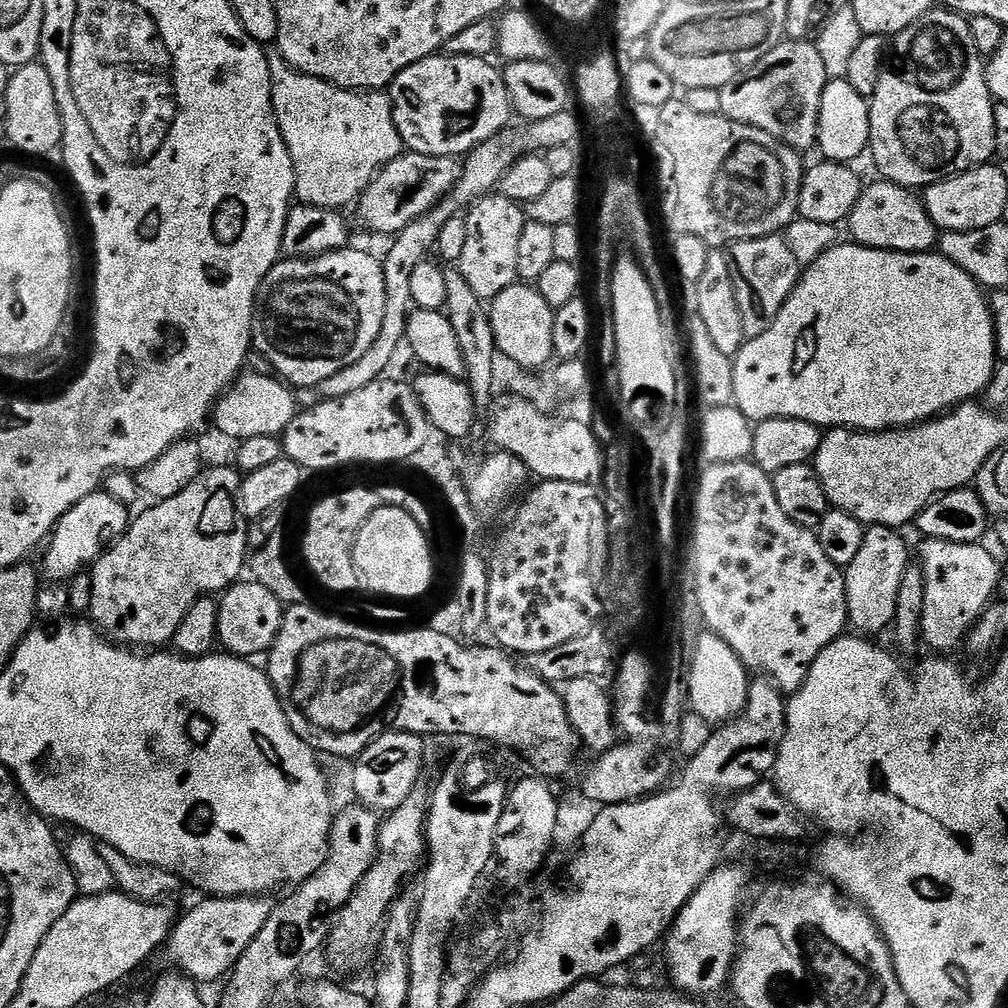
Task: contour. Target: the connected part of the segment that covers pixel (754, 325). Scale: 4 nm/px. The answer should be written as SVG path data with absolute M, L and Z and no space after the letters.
M780 234L739 240L731 245L730 259L734 294L738 298L738 310L742 310L742 330L747 339L753 340L758 334L766 334L770 322L778 318L778 310L782 310L786 298L790 298L800 281L802 266Z

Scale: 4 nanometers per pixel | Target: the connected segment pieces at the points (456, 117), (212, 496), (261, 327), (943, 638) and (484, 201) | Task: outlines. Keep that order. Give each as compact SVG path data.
M437 54L427 56L399 72L387 89L392 99L394 126L402 138L405 149L423 156L451 156L463 158L482 142L494 138L502 129L513 123L512 99L506 90L506 82L501 69L483 56L449 56Z
M212 466L207 467L200 472L198 478L190 482L182 493L176 494L174 498L157 501L153 503L152 508L144 511L137 519L131 521L127 531L115 541L100 557L93 563L92 582L90 584L90 596L92 601L89 602L88 608L92 611L90 620L93 625L109 641L115 642L120 646L131 646L136 650L156 650L161 646L167 645L178 630L178 626L182 626L182 618L186 618L186 614L190 610L190 606L194 606L194 602L207 596L214 596L228 590L242 575L241 572L246 568L248 560L248 524L241 516L238 505L237 495L240 493L241 473L235 467L228 466Z
M355 246L340 248L308 260L281 258L266 274L256 295L256 309L252 319L252 342L255 351L261 352L272 363L271 371L289 385L315 389L330 374L346 370L378 338L382 330L382 314L386 311L386 278L384 266L368 252L359 252Z
M949 540L923 541L920 548L918 563L924 569L926 578L926 602L922 606L922 634L923 643L933 648L936 654L952 654L956 647L958 649L965 643L965 637L976 625L976 621L984 614L996 595L996 587L1000 582L1002 565L991 556L983 547L983 543L959 544Z
M499 194L481 196L467 209L466 243L458 267L480 300L491 302L506 286L517 283L518 246L525 222L525 209L517 201Z

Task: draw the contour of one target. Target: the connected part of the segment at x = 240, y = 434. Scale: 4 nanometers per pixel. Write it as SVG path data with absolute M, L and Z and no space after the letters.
M245 370L236 377L236 383L220 397L212 410L210 420L213 425L216 423L216 428L222 435L229 436L235 442L243 442L263 436L279 437L286 430L286 426L290 426L298 411L296 400L292 397L293 389L275 375L267 375Z

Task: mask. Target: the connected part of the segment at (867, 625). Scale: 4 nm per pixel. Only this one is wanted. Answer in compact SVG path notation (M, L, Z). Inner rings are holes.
M874 524L864 529L862 546L854 560L843 569L844 585L846 586L846 606L848 607L849 625L857 633L865 637L875 637L875 632L884 632L893 627L898 606L898 586L902 586L902 574L906 574L910 563L908 544L900 537L901 533L895 528L887 528L881 524Z

